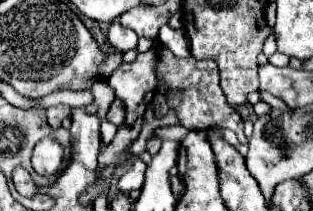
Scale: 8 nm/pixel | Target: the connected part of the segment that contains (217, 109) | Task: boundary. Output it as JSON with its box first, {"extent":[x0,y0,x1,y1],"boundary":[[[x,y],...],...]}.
{"extent":[155,46,245,144],"boundary":[[[159,46],[155,74],[171,88],[171,92],[183,90],[183,100],[175,108],[179,124],[183,124],[189,130],[231,128],[231,130],[235,130],[239,142],[243,144],[243,136],[245,136],[243,134],[243,118],[225,102],[225,96],[221,94],[221,86],[219,86],[219,70],[213,60],[193,60],[191,56],[181,60],[181,58],[175,58],[175,54],[169,48]]]}

